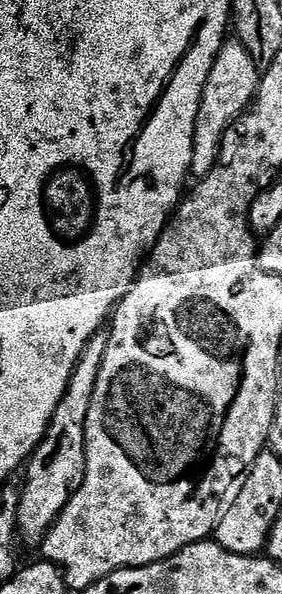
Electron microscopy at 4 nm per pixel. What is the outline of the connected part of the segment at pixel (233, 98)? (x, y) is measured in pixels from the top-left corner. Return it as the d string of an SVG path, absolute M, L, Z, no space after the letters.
M235 37L224 41L213 61L213 69L209 69L209 77L205 81L205 89L197 113L191 162L191 175L196 180L204 179L215 168L215 164L219 161L219 150L225 133L242 115L247 114L251 104L255 102L260 78L261 68L253 61L253 57L249 57L249 49L245 49L245 45Z

